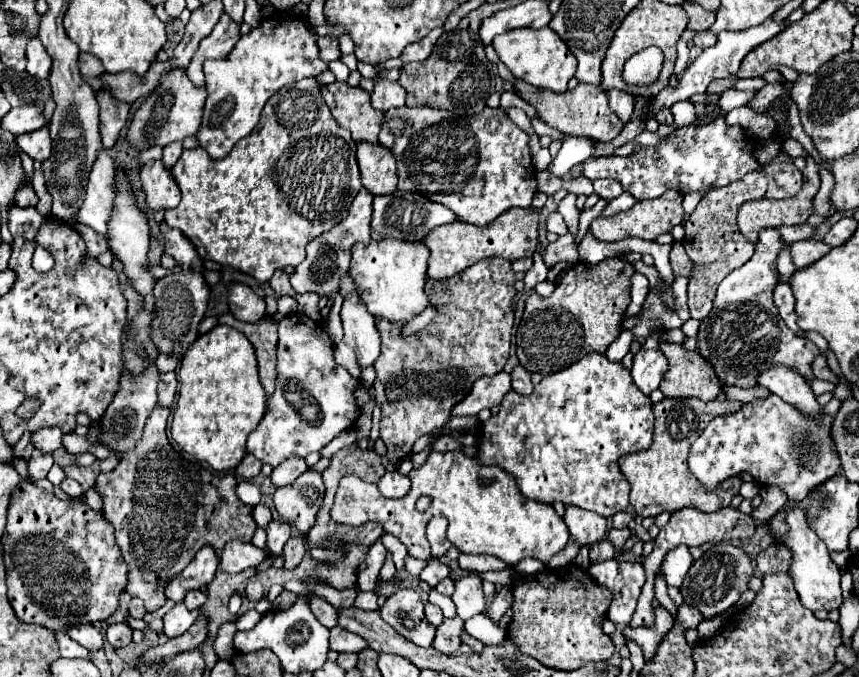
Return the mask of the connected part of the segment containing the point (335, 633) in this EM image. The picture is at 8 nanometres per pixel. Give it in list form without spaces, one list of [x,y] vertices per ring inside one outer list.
[[[333,627],[331,629],[331,635],[329,635],[329,649],[331,651],[337,651],[337,653],[363,651],[363,649],[355,649],[355,647],[363,647],[365,649],[367,643],[359,635],[355,635],[355,633],[347,631],[347,629],[341,629],[341,627]]]

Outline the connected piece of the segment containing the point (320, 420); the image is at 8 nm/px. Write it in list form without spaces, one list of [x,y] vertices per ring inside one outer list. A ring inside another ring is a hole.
[[[303,313],[287,315],[279,323],[279,345],[277,345],[277,385],[275,395],[269,401],[263,421],[247,439],[247,451],[255,455],[261,463],[277,467],[291,455],[307,457],[313,451],[319,451],[331,439],[335,439],[345,429],[351,429],[361,415],[361,409],[355,399],[355,391],[361,385],[359,379],[351,377],[349,371],[333,361],[333,341],[325,329],[305,317]]]

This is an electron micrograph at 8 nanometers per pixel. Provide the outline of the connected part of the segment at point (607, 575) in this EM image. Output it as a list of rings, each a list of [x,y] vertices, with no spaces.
[[[609,559],[591,565],[589,575],[613,593],[613,601],[607,611],[609,621],[613,621],[617,627],[627,625],[645,581],[641,563],[617,563],[615,559]]]

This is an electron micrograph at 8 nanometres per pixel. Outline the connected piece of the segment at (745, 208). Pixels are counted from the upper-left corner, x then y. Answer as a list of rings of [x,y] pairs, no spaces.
[[[805,157],[805,175],[803,187],[795,197],[783,201],[759,199],[747,201],[739,207],[737,225],[739,231],[747,237],[747,241],[757,243],[759,231],[765,227],[783,227],[783,225],[803,225],[811,215],[811,199],[815,197],[815,159]]]

